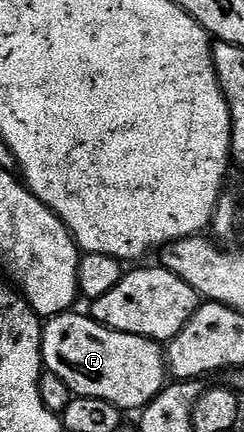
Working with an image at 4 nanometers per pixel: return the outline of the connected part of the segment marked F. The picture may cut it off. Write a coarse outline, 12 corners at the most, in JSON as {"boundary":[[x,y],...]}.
{"boundary":[[57,314],[41,360],[74,395],[140,411],[167,385],[152,338]]}

